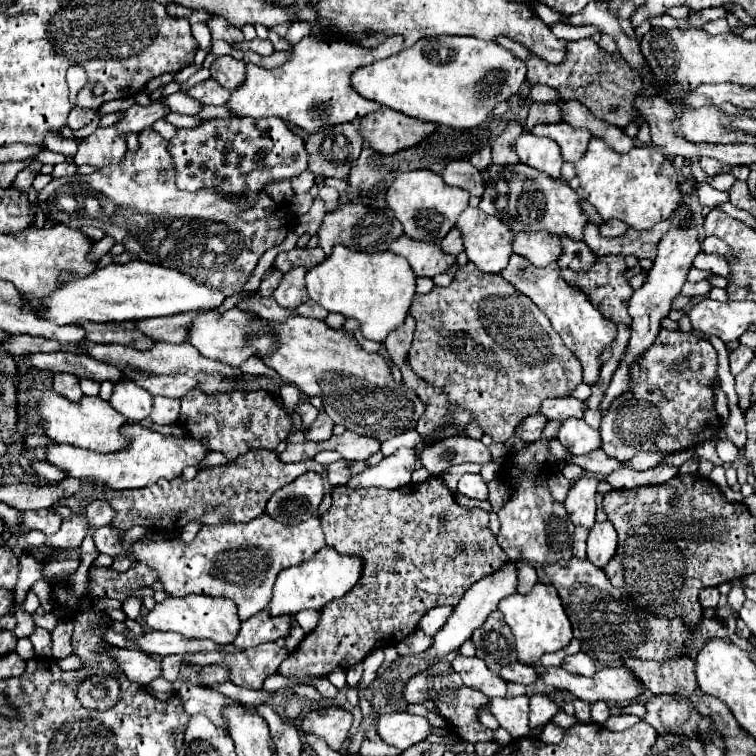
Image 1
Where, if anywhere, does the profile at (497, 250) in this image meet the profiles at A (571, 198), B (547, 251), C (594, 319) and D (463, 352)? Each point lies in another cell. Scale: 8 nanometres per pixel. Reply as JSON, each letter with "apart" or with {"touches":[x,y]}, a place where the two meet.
{"A":{"touches":[497,218]},"B":{"touches":[511,243]},"C":{"touches":[507,263]},"D":{"touches":[481,269]}}

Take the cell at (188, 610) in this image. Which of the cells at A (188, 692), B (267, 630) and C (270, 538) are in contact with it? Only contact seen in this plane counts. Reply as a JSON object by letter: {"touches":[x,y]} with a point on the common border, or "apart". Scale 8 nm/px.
{"A":"apart","B":{"touches":[237,633]},"C":{"touches":[212,596]}}

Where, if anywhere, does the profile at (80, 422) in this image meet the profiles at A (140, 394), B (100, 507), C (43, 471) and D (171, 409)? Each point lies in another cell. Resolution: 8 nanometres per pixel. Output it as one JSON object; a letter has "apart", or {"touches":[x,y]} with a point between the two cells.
{"A":{"touches":[117,411]},"B":"apart","C":"apart","D":"apart"}

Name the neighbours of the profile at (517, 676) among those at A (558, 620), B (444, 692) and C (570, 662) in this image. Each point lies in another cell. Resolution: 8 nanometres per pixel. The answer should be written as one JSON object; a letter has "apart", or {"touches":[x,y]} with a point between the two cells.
{"A":{"touches":[526,663]},"B":"apart","C":"apart"}

